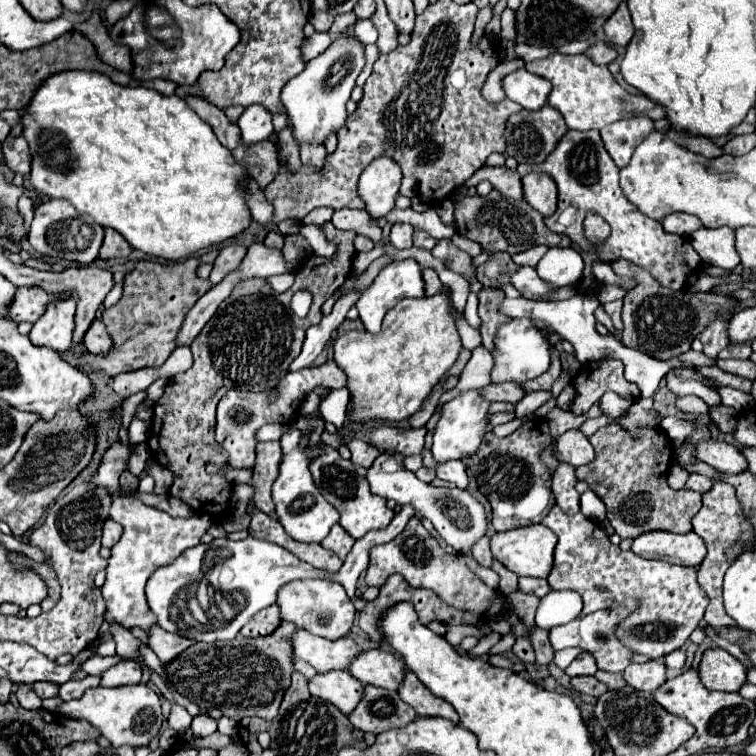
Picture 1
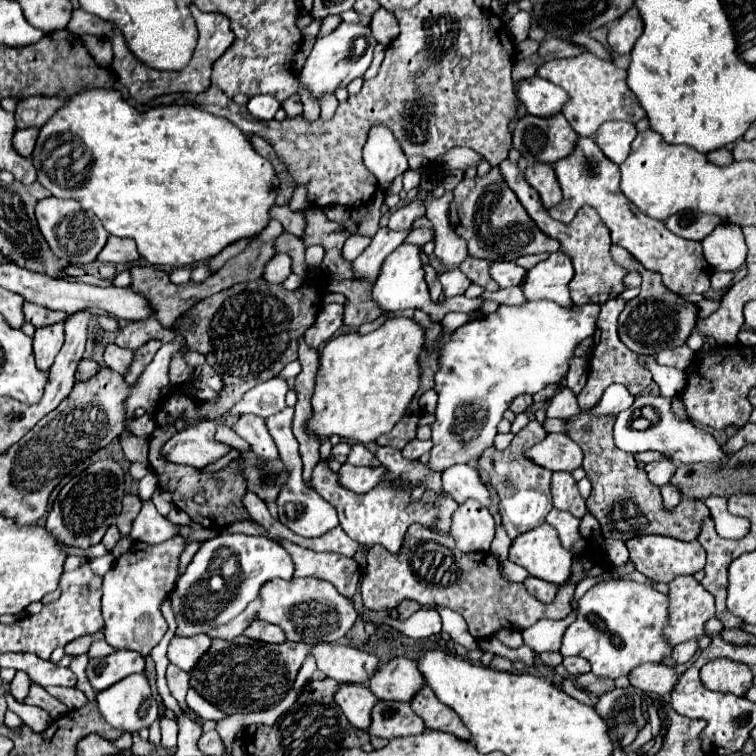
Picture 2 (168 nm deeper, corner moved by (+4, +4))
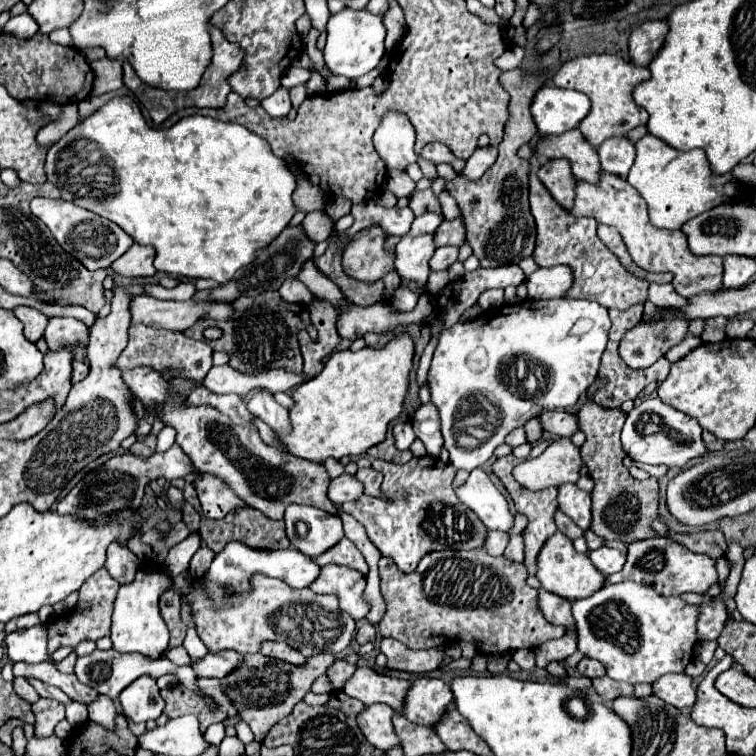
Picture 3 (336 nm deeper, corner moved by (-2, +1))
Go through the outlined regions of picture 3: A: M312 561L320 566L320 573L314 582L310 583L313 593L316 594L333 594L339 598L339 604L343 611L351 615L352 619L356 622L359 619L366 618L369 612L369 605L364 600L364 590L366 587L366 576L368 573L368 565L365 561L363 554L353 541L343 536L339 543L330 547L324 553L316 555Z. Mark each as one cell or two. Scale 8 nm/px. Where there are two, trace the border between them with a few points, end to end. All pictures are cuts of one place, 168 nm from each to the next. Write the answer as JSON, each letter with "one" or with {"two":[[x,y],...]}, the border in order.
{"A":{"two":[[320,566],[327,563],[350,566],[365,576]]}}

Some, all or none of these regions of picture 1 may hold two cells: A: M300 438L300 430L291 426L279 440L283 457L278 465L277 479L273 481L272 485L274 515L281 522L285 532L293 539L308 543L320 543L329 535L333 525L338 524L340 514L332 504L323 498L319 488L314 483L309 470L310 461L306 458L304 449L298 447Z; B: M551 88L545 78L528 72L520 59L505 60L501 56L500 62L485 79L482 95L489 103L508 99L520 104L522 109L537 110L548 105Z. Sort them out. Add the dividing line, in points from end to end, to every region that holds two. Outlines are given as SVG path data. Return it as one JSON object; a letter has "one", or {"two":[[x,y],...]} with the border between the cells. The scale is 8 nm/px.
{"A":"one","B":{"two":[[522,66],[511,71],[501,81],[502,91],[506,98]]}}

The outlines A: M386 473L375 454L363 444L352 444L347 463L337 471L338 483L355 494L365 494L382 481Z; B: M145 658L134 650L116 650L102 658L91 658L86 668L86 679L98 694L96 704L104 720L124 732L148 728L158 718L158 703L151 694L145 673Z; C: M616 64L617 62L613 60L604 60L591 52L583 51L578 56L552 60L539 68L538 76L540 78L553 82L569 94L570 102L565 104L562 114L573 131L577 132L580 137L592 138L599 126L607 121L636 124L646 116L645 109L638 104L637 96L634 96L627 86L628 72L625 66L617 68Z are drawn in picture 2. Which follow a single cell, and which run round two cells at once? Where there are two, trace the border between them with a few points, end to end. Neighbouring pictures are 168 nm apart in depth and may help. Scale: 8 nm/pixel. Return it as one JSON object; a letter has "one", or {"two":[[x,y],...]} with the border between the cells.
{"A":{"two":[[347,463],[371,467],[380,465]]},"B":{"two":[[144,672],[129,674],[111,686],[97,692]]},"C":"one"}

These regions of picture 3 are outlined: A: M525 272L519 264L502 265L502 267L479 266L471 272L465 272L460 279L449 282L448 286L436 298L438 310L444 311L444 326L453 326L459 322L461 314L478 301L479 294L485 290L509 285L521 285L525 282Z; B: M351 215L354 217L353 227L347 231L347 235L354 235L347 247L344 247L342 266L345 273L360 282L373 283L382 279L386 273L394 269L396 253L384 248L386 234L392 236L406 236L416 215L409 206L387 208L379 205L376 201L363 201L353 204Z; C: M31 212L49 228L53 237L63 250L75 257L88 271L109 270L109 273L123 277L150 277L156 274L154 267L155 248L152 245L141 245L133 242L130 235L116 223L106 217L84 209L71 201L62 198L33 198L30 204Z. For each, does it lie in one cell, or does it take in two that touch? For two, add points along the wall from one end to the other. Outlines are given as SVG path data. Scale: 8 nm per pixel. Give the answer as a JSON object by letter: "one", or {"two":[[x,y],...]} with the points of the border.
{"A":"one","B":{"two":[[386,233],[379,226],[372,225],[359,230],[354,235]]},"C":{"two":[[134,242],[109,266],[109,269]]}}

